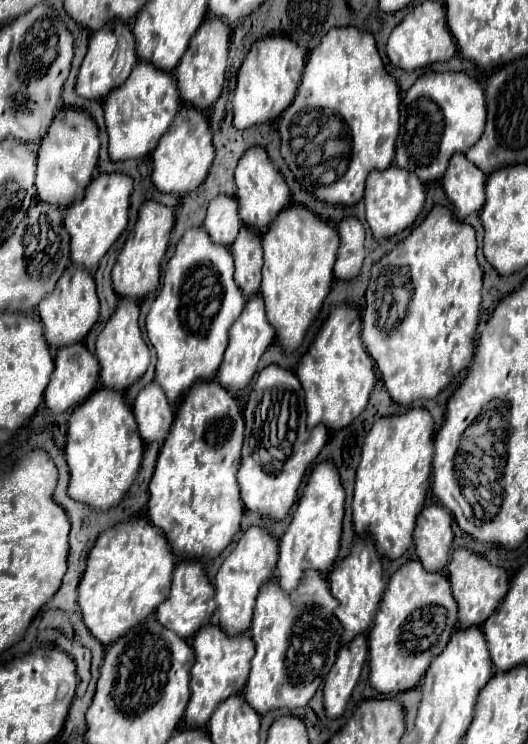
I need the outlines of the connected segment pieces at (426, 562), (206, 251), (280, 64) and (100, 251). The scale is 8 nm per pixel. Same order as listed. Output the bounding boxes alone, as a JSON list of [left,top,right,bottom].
[[413,504,453,572],[147,228,245,404],[233,36,305,128],[65,172,133,270]]

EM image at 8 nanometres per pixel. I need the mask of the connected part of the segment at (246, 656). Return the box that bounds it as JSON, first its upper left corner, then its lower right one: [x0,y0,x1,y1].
[185,624,255,728]

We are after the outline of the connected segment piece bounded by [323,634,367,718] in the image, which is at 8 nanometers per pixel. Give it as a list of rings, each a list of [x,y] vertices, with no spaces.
[[[359,634],[357,638],[353,638],[353,642],[341,646],[335,664],[325,678],[323,696],[325,696],[327,716],[337,718],[343,714],[343,710],[351,698],[351,692],[361,676],[365,658],[367,658],[365,634]]]

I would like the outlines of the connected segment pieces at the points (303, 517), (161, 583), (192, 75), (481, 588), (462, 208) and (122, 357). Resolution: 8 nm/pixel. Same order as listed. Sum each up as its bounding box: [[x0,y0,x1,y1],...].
[[277,460,345,592],[79,516,175,646],[175,18,231,110],[447,548,509,628],[443,154,487,218],[95,298,149,390]]

